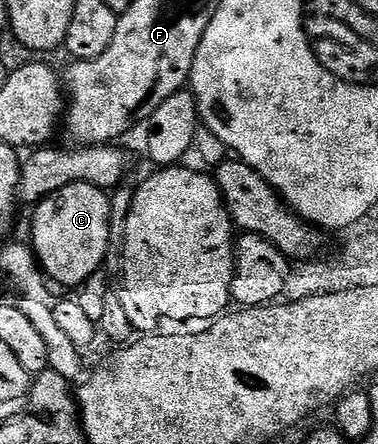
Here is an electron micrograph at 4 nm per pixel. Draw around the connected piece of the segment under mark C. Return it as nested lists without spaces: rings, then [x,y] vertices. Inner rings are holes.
[[[74,181],[71,185],[60,187],[54,193],[47,193],[33,206],[34,222],[30,225],[30,237],[34,254],[43,273],[55,286],[85,286],[94,272],[101,270],[108,251],[110,231],[110,198],[107,190],[87,181]]]

